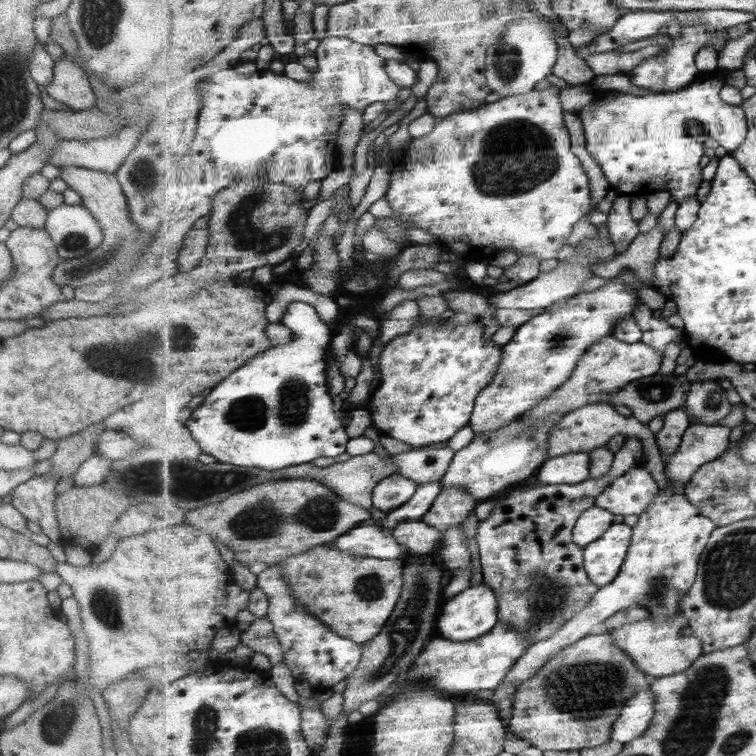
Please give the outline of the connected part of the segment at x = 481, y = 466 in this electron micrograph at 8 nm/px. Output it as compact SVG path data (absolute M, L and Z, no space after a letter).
M614 336L597 340L577 362L571 378L539 406L527 410L513 424L491 435L475 436L465 448L455 452L448 474L441 480L443 491L460 488L477 503L487 502L521 484L538 473L550 459L549 434L567 415L585 405L607 402L607 399L637 379L657 375L663 368L663 353L643 341L629 344Z

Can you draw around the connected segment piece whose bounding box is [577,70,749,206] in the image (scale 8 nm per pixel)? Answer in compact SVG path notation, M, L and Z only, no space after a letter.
M715 70L702 74L702 78L696 84L687 86L682 90L669 93L654 93L647 96L633 96L631 94L617 92L614 101L602 106L591 106L581 108L579 119L583 119L585 127L585 139L587 139L587 149L591 156L603 168L611 190L619 194L630 194L631 196L652 195L659 191L669 191L671 197L678 206L687 199L695 196L699 186L701 186L701 176L703 170L701 158L709 154L709 149L701 141L695 140L687 132L687 122L697 120L706 135L714 136L722 146L728 151L747 138L749 132L748 118L742 105L729 105L721 100L721 88L726 86L725 76L727 70Z

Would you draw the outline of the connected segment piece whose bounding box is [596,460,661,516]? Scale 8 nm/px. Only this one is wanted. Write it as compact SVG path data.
M646 460L607 486L607 490L597 498L596 506L611 511L615 516L643 515L661 492L653 476L642 467L645 464Z

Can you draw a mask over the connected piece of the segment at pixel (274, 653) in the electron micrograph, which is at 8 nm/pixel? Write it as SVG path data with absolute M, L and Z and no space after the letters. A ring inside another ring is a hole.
M267 615L241 627L241 642L252 651L266 655L273 665L285 662L285 650Z

